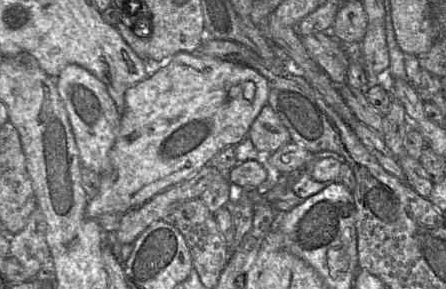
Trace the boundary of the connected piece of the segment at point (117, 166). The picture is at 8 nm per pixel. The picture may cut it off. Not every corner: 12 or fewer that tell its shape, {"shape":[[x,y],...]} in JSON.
{"shape":[[178,52],[125,93],[85,216],[124,214],[236,146],[269,97]]}

